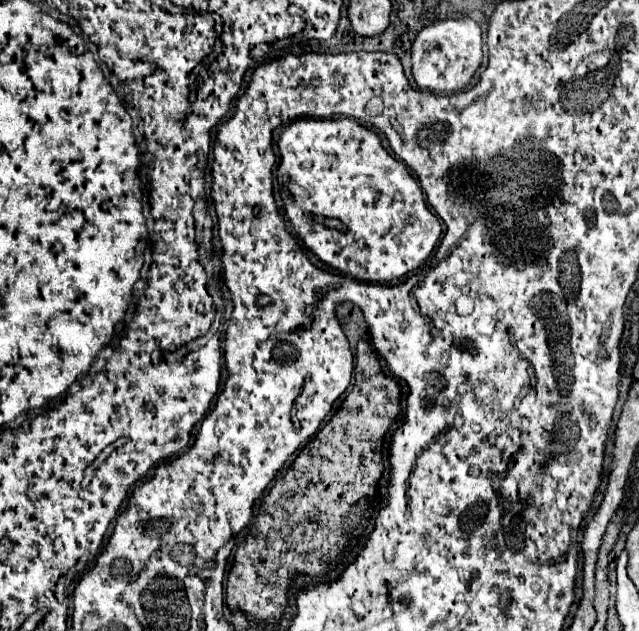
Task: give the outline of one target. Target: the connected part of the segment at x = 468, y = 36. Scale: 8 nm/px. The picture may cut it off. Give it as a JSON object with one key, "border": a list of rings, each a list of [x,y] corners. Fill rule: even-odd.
{"border":[[[470,18],[446,20],[426,26],[418,32],[412,44],[412,76],[420,90],[430,92],[460,92],[474,78],[482,64],[482,30]]]}

